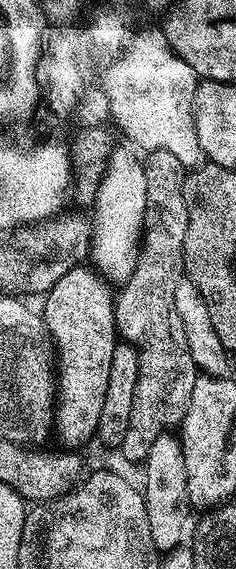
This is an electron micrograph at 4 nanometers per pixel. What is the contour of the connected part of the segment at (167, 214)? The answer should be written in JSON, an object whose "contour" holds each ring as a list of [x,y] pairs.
{"contour":[[[164,153],[158,154],[154,159],[157,160],[153,164],[150,162],[145,168],[147,209],[145,210],[145,230],[141,237],[141,255],[137,259],[131,277],[116,292],[114,304],[118,336],[124,342],[130,343],[141,354],[133,421],[129,424],[127,437],[123,437],[119,448],[119,454],[127,462],[137,463],[137,465],[144,464],[159,436],[180,428],[187,417],[187,405],[191,405],[191,393],[199,377],[195,361],[191,361],[191,353],[187,349],[187,333],[183,333],[183,321],[179,321],[179,313],[175,309],[175,289],[179,289],[179,281],[185,274],[183,245],[187,237],[187,205],[183,201],[183,185],[187,171],[177,160],[170,159]]]}

